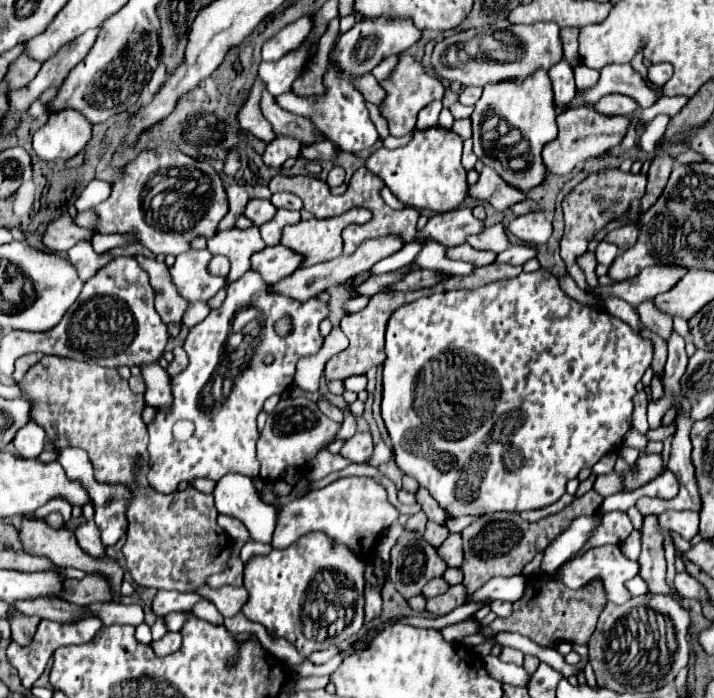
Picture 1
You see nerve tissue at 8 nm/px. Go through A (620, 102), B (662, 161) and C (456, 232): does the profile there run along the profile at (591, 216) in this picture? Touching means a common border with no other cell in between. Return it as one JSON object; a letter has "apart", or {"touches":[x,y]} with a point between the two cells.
{"A":"apart","B":{"touches":[645,186]},"C":"apart"}

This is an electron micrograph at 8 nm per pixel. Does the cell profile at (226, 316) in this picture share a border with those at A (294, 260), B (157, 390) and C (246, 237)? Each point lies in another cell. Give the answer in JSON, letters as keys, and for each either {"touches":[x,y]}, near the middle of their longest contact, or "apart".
{"A":{"touches":[261,276]},"B":{"touches":[170,392]},"C":{"touches":[239,278]}}

